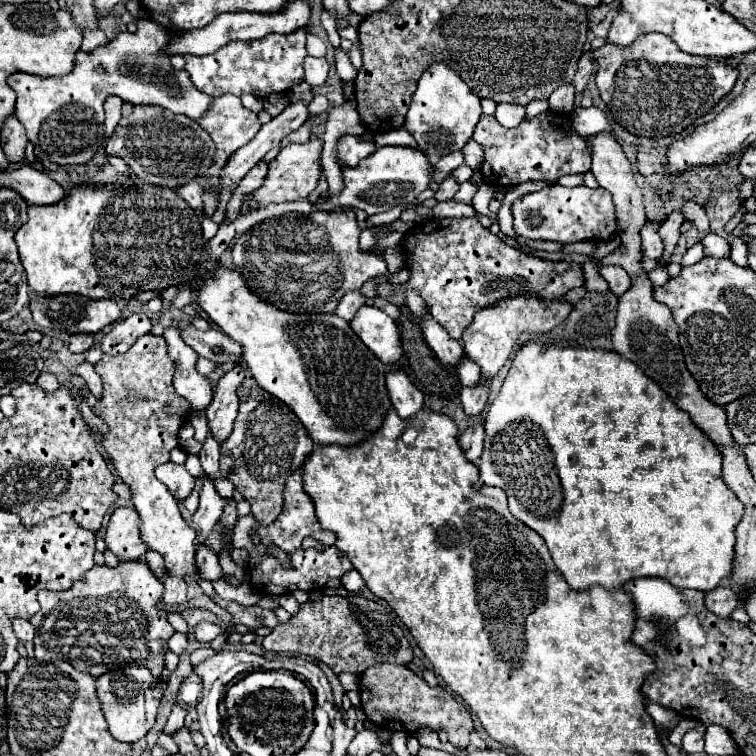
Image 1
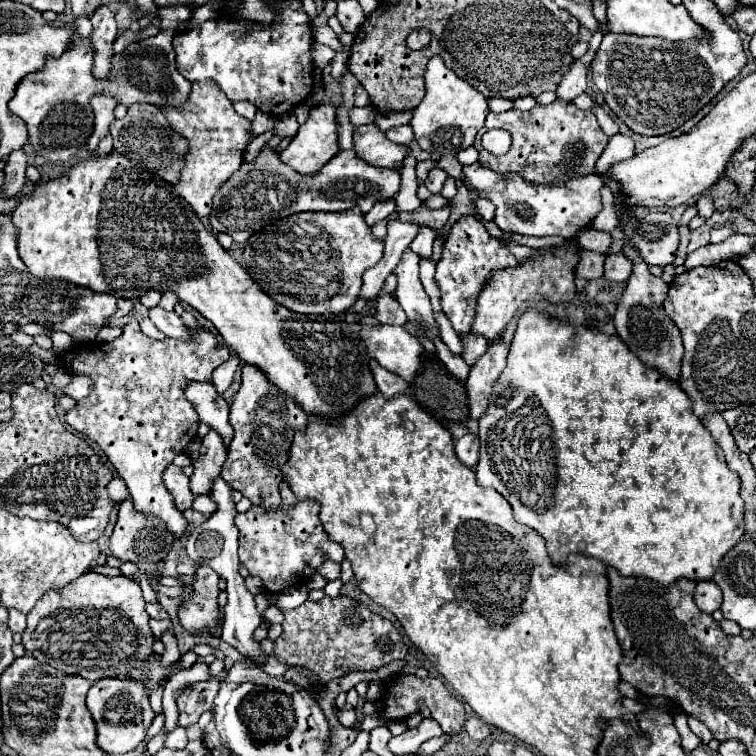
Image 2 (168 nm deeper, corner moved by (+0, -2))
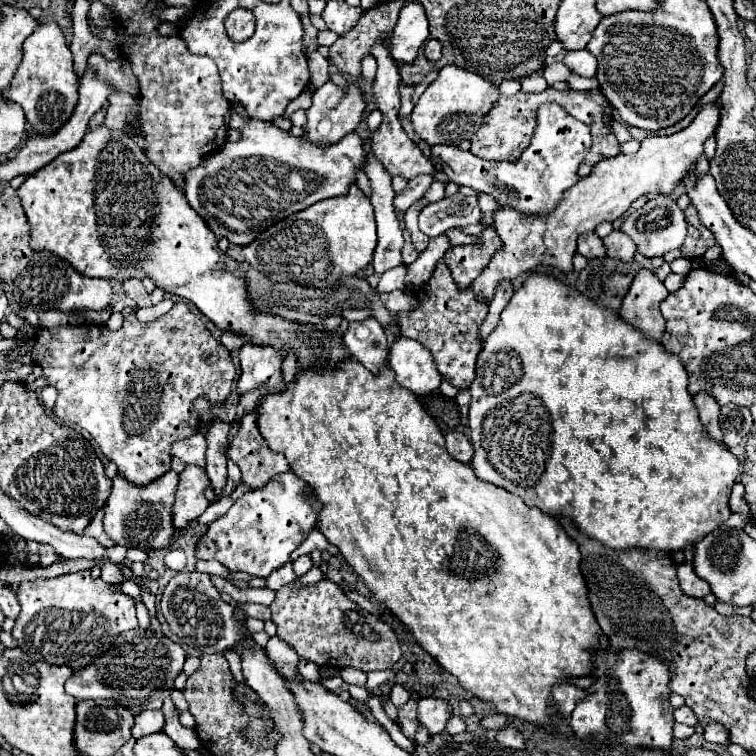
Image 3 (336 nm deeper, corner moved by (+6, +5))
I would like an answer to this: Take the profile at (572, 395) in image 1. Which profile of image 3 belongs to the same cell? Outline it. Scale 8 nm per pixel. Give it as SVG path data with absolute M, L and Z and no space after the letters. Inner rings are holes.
M532 274L526 278L522 288L514 292L510 304L502 310L498 326L494 328L494 332L490 332L484 348L478 354L476 378L470 386L470 394L472 402L468 426L470 440L476 450L472 460L476 476L480 480L506 488L508 492L520 496L526 504L536 506L554 518L558 518L560 514L568 516L586 536L602 542L608 548L654 548L662 552L684 550L688 544L696 544L700 538L716 530L730 516L728 498L740 474L740 462L730 450L712 440L700 424L698 412L688 392L688 374L682 366L682 360L678 360L676 354L666 352L662 344L646 338L642 330L634 328L632 324L626 324L618 316L618 312L602 308L600 304L592 304L592 300L586 300L582 292L578 292L570 284L564 284L544 274Z

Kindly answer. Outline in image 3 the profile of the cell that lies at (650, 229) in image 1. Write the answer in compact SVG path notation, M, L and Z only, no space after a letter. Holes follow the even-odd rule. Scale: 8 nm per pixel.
M654 196L642 208L626 216L620 230L634 240L640 254L652 258L652 256L664 256L666 252L682 246L686 238L686 220L676 200L672 200L670 196Z

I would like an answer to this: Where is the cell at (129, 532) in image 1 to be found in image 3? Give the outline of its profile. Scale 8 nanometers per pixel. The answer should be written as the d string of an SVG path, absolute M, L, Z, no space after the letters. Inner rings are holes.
M170 470L146 486L134 486L126 482L126 478L122 478L120 474L116 474L112 482L112 494L108 496L104 506L104 532L126 548L168 548L170 536L174 534L170 514L174 504L174 492L178 486L178 474Z

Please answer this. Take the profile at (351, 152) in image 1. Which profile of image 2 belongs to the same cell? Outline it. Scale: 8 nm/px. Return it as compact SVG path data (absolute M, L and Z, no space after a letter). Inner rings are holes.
M354 137L354 151L376 167L402 167L406 149L388 141L386 137Z

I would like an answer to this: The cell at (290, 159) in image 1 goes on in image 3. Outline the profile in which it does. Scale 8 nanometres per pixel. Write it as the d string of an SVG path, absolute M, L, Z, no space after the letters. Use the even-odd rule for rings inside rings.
M326 82L322 88L318 88L314 92L312 108L306 110L306 116L308 116L306 140L314 142L318 146L336 144L342 136L346 136L346 134L350 134L350 132L354 132L358 128L364 110L366 110L364 92L354 82L350 82L350 86L346 86L346 88L336 86L334 82Z

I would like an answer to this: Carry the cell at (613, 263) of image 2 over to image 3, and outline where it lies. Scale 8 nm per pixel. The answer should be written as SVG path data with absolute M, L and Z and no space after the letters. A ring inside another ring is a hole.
M612 230L604 238L604 244L606 244L606 250L608 250L610 258L618 258L618 260L624 260L624 262L630 262L634 258L636 244L630 240L630 236L626 236L620 230Z

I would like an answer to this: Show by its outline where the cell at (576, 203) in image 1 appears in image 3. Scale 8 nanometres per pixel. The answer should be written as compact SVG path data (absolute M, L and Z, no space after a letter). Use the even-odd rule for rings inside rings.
M542 104L538 108L538 126L530 140L530 146L522 152L518 162L488 162L472 152L464 152L458 146L436 144L430 146L432 158L442 166L446 176L460 184L470 186L478 192L494 196L500 206L514 206L524 214L548 214L556 208L562 194L578 182L578 166L592 146L590 128L574 120L558 104Z

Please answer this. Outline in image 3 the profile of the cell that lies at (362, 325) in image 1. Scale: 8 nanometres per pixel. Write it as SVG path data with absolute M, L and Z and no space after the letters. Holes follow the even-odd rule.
M396 338L390 350L390 368L396 372L396 382L416 396L428 396L438 392L442 376L434 364L430 352L410 340L410 338Z

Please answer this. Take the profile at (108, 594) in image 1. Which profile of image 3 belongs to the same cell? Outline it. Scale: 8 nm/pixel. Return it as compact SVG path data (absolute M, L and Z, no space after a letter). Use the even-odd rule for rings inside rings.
M90 570L22 582L16 590L22 610L12 636L32 660L46 660L56 666L66 664L72 670L84 668L102 656L120 632L138 628L134 600L116 592L116 588L118 584L106 584L102 578L92 580Z

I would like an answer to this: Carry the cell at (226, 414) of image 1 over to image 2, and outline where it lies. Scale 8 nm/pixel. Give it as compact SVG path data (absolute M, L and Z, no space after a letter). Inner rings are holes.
M210 429L202 439L200 457L194 461L194 473L190 477L190 489L194 495L210 491L212 479L220 475L220 467L226 461L226 449L228 447L224 445L224 439Z

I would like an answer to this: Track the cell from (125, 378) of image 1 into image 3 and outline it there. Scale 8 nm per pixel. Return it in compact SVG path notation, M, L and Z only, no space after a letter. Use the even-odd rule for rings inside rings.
M176 302L168 314L148 324L142 324L136 314L128 314L118 330L108 330L104 324L40 328L36 332L32 358L42 368L46 384L58 390L54 416L68 426L78 424L88 430L104 456L112 460L118 466L118 472L136 486L150 484L166 474L172 462L172 442L190 438L198 430L200 414L194 408L194 400L214 392L214 406L224 404L236 376L230 352L206 328L204 316L184 302Z

